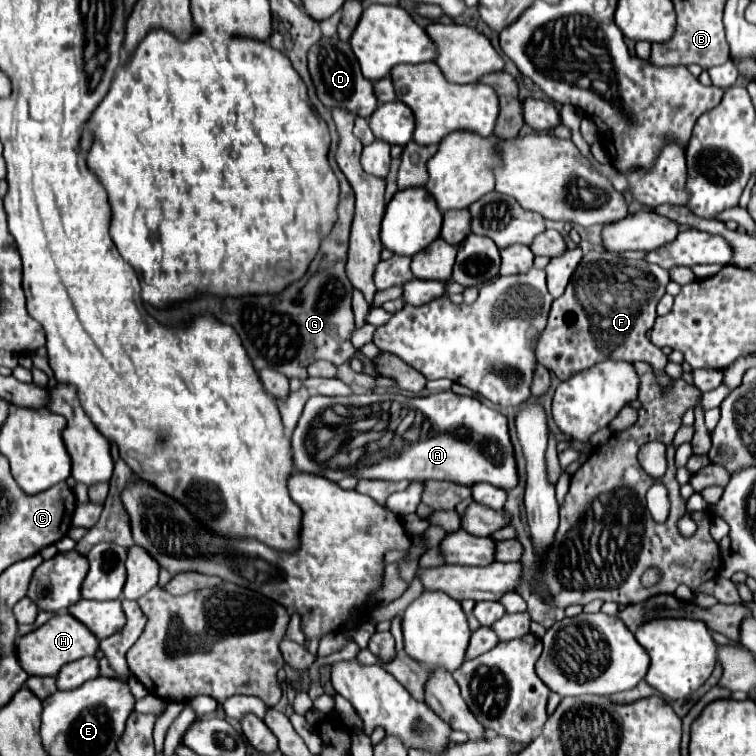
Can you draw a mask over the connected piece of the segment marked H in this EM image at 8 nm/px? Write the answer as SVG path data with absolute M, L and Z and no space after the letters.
M63 610L57 612L41 628L25 636L19 636L15 646L17 646L19 664L29 676L57 676L63 664L75 662L83 656L93 656L99 648L99 640L79 620L75 620L67 610Z

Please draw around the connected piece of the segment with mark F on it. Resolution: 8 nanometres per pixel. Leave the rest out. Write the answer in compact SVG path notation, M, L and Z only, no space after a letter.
M587 252L577 264L567 290L549 312L549 324L537 342L537 360L559 380L569 380L601 360L649 362L663 386L671 382L665 374L667 356L649 342L647 332L657 318L657 304L669 284L669 272L647 260L629 260L613 252Z

